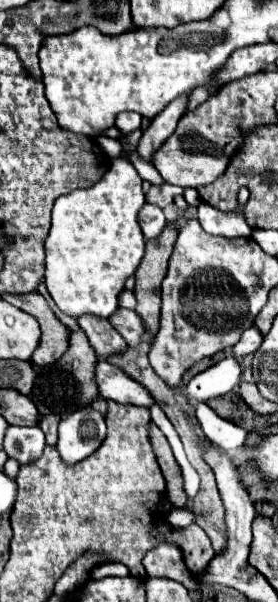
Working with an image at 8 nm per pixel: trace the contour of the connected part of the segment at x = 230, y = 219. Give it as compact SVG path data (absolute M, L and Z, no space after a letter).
M248 189L240 191L238 203L240 203L240 211L230 211L230 213L224 213L208 203L200 203L198 221L204 227L204 231L208 231L210 235L220 235L220 237L228 237L228 239L250 237L252 227L246 223L246 217L242 213L244 205L248 203Z

